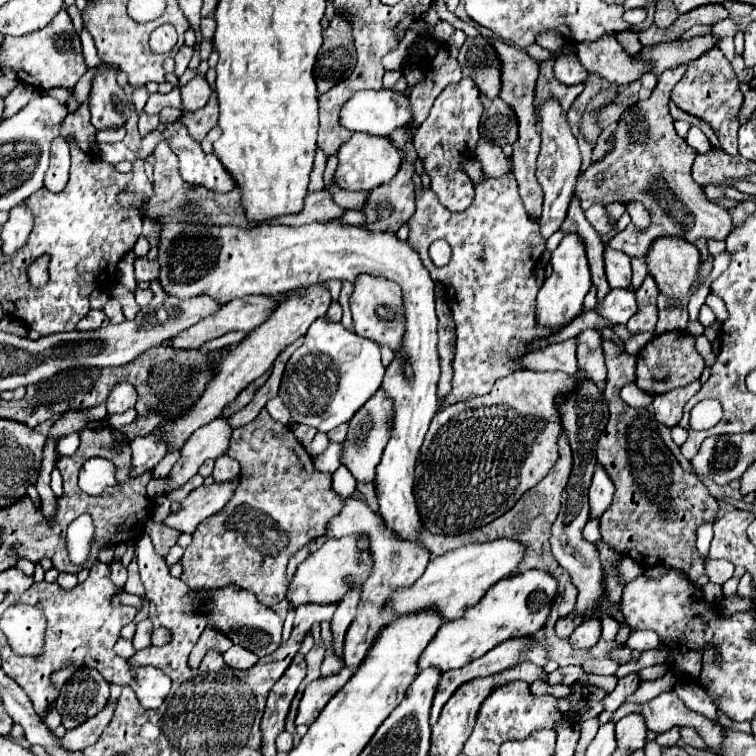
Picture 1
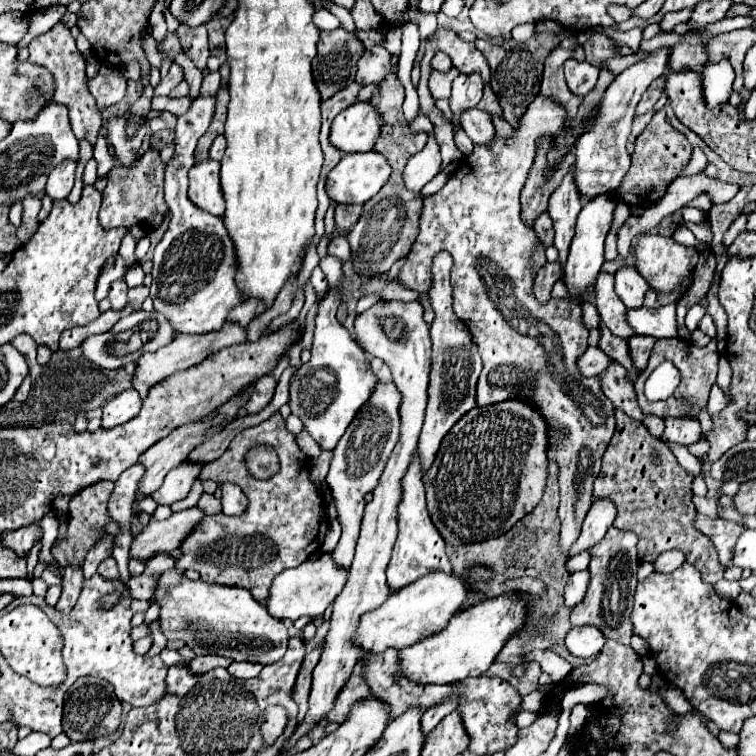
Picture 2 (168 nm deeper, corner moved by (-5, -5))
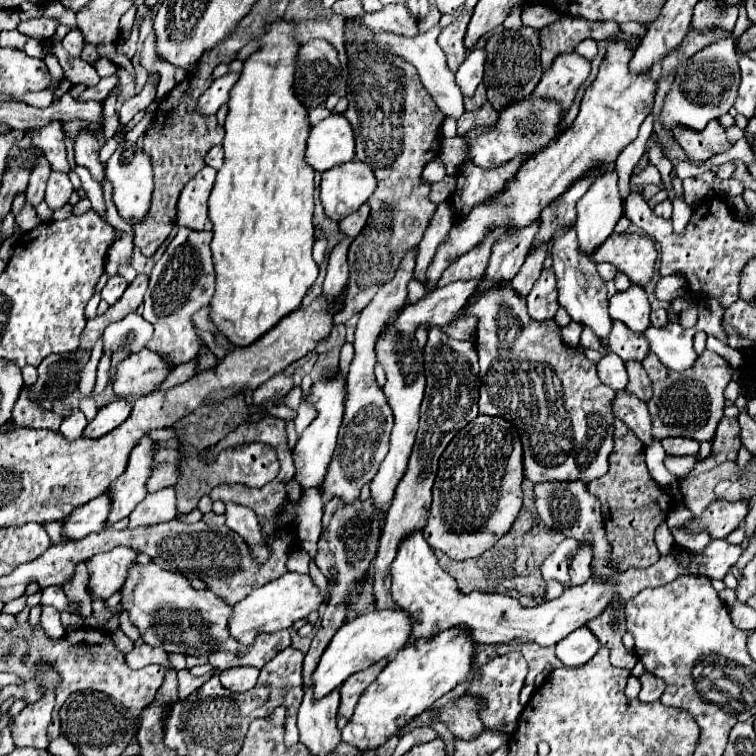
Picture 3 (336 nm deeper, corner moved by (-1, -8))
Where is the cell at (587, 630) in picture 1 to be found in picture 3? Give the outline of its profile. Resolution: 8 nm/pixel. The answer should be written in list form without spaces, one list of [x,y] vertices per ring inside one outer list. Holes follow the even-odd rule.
[[[581,626],[579,630],[567,634],[557,644],[557,658],[565,666],[583,666],[597,654],[599,648],[601,648],[601,644],[595,638],[595,634],[591,634],[591,630],[587,630],[587,626]]]

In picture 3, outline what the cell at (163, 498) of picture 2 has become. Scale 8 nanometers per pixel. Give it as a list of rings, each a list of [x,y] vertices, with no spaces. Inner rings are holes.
[[[167,486],[165,490],[147,494],[143,502],[137,504],[137,508],[129,514],[129,528],[137,526],[149,526],[159,522],[169,522],[177,516],[175,508],[175,490],[173,486]]]

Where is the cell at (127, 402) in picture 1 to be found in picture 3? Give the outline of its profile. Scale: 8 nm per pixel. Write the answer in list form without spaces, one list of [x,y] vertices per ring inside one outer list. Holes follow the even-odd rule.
[[[113,400],[111,404],[103,406],[97,416],[93,418],[93,422],[87,424],[83,436],[87,438],[99,438],[107,432],[111,432],[113,428],[117,428],[119,424],[123,424],[127,420],[127,416],[131,414],[131,402],[125,402],[125,400]]]

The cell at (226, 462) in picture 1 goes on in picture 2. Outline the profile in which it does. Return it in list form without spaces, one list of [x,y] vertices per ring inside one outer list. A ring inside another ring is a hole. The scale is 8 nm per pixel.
[[[223,483],[221,489],[223,489],[223,497],[221,497],[223,513],[241,515],[247,509],[247,497],[243,495],[243,491],[239,491],[239,487],[233,483]]]

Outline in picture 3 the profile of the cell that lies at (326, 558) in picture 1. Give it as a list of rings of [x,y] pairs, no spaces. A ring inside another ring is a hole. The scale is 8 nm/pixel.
[[[285,572],[281,578],[267,582],[261,588],[255,588],[243,602],[235,604],[235,612],[229,622],[231,636],[243,644],[251,644],[255,634],[259,632],[277,632],[283,628],[291,628],[293,622],[309,616],[311,612],[319,610],[323,602],[321,590],[313,584],[309,574],[299,572]]]

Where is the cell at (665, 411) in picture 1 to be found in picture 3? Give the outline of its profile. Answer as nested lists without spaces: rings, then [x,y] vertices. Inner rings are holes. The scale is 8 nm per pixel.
[[[663,438],[661,444],[665,452],[673,456],[695,456],[699,452],[699,442],[693,438]]]

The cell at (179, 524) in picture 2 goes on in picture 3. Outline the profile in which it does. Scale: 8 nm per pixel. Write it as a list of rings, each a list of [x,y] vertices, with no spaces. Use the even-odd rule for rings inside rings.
[[[117,546],[111,552],[95,554],[95,558],[89,558],[87,570],[91,576],[89,588],[93,594],[109,598],[113,592],[123,588],[129,568],[137,564],[137,556],[137,550],[131,550],[129,546]]]

